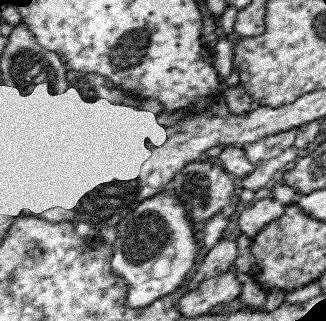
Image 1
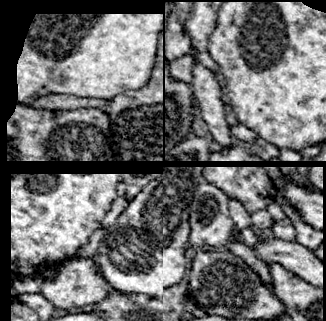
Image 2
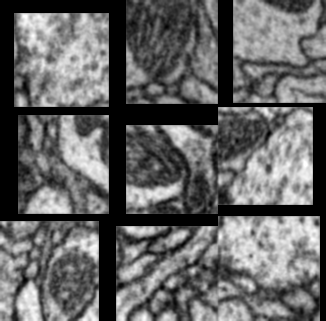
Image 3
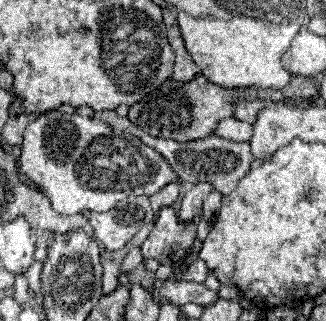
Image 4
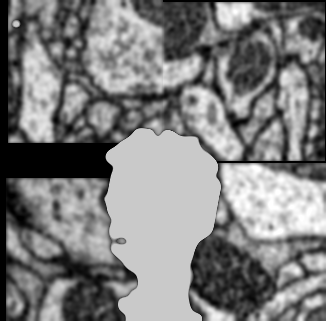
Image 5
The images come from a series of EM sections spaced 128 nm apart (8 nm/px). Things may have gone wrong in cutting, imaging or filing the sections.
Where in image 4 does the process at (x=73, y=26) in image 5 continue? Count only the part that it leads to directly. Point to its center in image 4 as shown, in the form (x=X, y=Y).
(x=212, y=206)

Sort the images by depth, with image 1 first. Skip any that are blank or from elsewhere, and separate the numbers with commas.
1, 3, 4, 2, 5

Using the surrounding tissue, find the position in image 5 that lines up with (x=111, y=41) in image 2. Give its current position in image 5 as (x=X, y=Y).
(x=281, y=191)

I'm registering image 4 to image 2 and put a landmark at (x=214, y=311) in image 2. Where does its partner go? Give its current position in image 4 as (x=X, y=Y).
(x=42, y=260)

